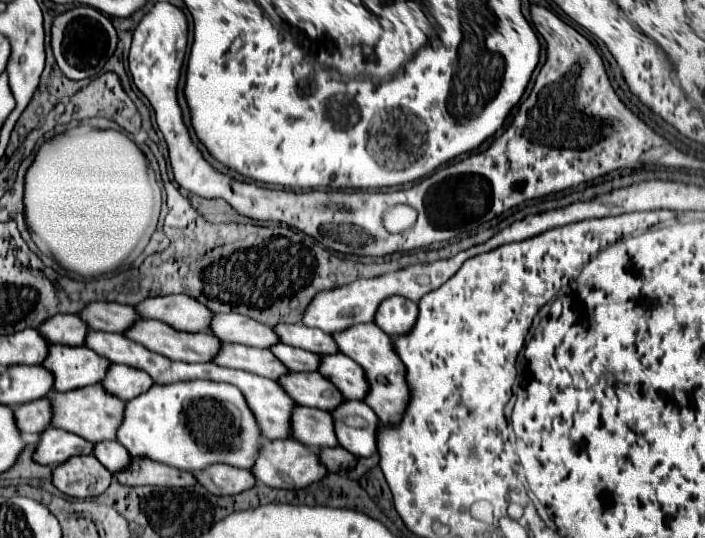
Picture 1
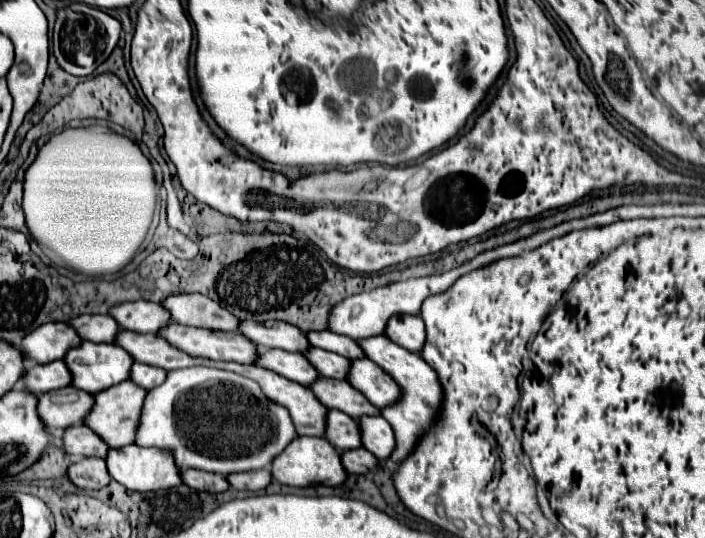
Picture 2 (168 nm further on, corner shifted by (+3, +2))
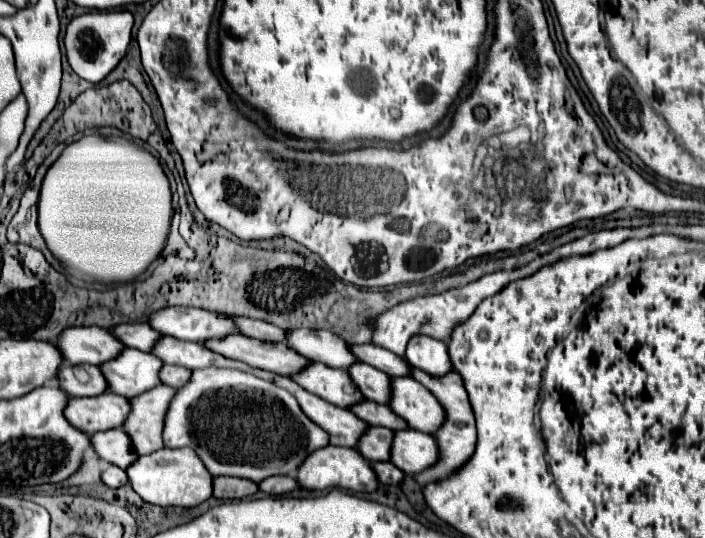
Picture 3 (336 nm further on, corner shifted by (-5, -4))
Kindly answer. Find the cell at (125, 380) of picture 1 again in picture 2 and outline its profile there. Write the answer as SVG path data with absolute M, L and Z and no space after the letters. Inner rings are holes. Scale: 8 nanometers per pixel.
M134 362L132 370L130 370L130 380L136 382L138 386L144 386L144 390L152 390L156 386L160 386L166 378L166 370L158 370L154 366L148 364L140 364Z

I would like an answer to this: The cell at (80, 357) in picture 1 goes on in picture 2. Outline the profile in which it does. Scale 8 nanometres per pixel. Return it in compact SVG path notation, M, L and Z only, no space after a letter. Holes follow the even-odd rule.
M82 342L64 356L68 370L72 370L72 384L78 390L96 394L118 382L128 380L132 356L116 344Z

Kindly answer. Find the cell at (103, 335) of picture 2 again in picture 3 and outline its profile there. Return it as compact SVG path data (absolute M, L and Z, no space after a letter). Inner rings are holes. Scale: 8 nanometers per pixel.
M118 324L110 330L128 348L136 348L136 350L142 350L142 352L150 352L154 348L156 340L162 336L150 324Z

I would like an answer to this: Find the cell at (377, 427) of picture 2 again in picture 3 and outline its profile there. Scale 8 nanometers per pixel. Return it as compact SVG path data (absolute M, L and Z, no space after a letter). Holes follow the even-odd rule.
M416 430L396 432L392 444L392 464L404 470L408 476L414 476L440 460L440 448L432 434Z

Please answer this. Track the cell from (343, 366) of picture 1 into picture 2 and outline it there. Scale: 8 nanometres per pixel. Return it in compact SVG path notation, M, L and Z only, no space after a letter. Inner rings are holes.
M368 358L352 360L352 370L348 370L346 382L360 390L376 408L394 404L400 398L400 388L396 382Z

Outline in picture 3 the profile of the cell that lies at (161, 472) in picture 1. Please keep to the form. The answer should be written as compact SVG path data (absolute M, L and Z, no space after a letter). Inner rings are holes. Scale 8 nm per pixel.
M218 476L214 478L214 498L220 500L236 500L246 498L258 492L258 484L248 478L234 478L234 476Z

